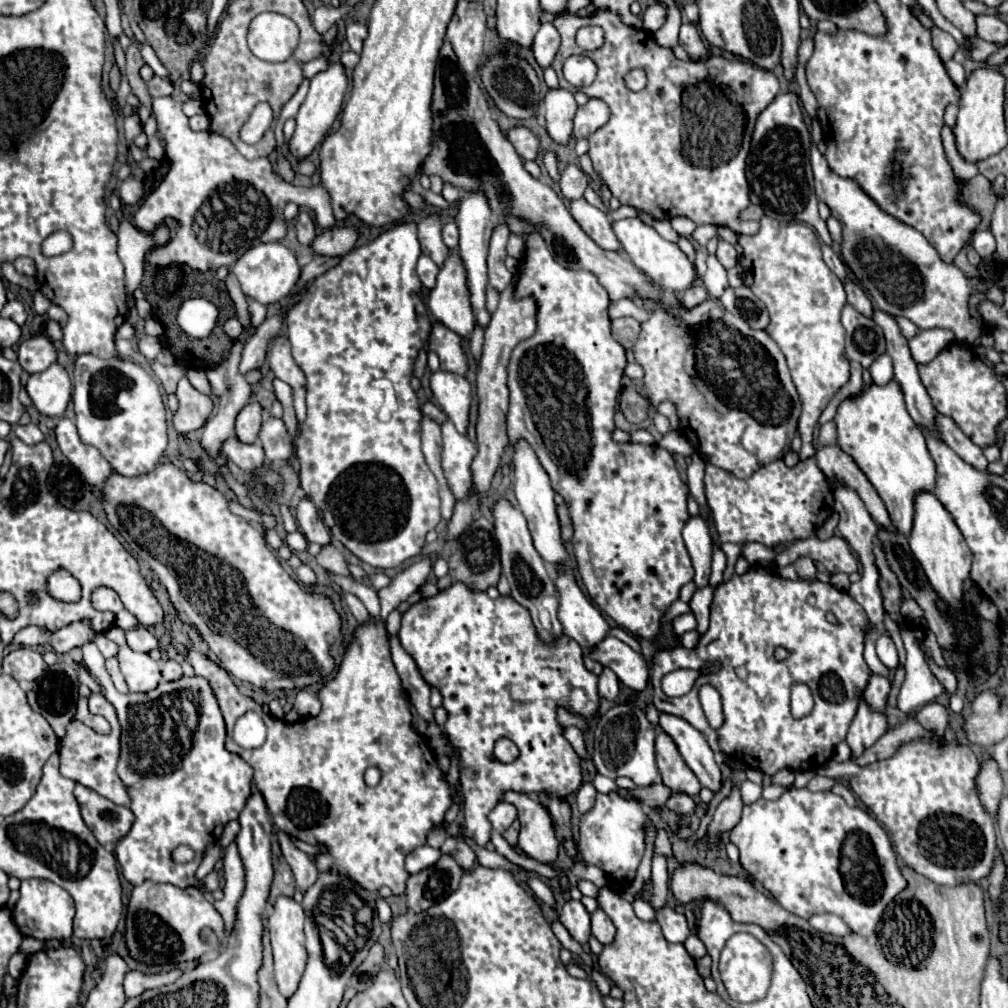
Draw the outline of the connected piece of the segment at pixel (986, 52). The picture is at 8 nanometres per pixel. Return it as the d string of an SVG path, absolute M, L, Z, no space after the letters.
M974 38L972 42L974 42L974 48L970 50L970 58L976 60L976 62L984 62L996 50L996 46L990 44L990 42L984 42L984 40L978 40L978 38Z

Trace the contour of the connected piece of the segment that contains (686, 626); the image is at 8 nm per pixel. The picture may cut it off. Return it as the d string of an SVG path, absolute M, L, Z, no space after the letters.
M682 614L679 615L678 618L674 618L674 622L672 622L672 628L674 628L674 632L678 634L678 636L682 636L684 632L690 632L690 630L694 630L698 624L696 624L696 618L694 618L694 614Z

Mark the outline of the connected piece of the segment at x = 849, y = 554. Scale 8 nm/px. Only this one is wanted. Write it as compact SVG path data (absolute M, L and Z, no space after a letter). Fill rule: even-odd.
M836 535L828 540L818 540L816 536L810 536L808 540L798 540L796 544L790 544L782 552L778 552L774 564L778 568L784 568L794 564L802 556L812 558L831 574L842 572L850 575L860 568L849 544Z

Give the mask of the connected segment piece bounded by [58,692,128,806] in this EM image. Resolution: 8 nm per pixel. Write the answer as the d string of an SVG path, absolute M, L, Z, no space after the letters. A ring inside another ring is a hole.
M94 694L90 696L90 712L92 714L100 714L110 722L110 734L98 734L92 728L88 728L86 724L72 720L66 726L66 736L60 738L60 746L58 746L58 756L60 756L60 774L64 778L74 780L76 784L82 784L94 792L98 792L100 796L112 800L114 804L122 804L128 806L128 794L124 792L124 784L120 782L120 778L116 776L116 762L120 756L120 724L116 718L116 712L112 708L112 704L102 696L102 694Z

